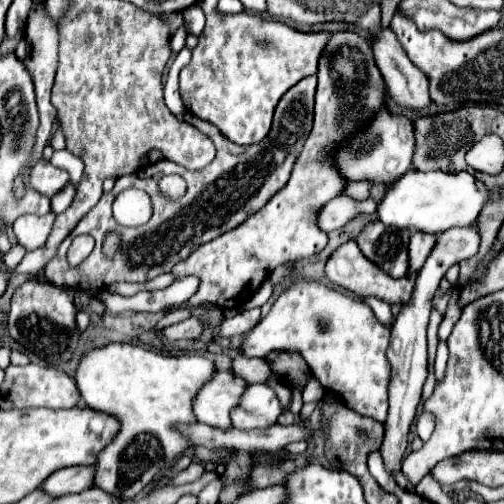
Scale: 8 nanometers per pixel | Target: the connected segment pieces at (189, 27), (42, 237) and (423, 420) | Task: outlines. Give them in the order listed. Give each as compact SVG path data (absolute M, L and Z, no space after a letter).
M196 4L196 6L188 8L188 10L182 12L182 14L184 14L184 26L186 26L186 32L198 36L198 34L202 32L202 28L204 28L204 12L202 12L202 8Z
M46 214L46 216L20 216L14 222L14 234L18 244L24 250L36 250L36 248L44 248L46 246L46 238L50 234L54 222L54 214Z
M420 412L418 420L416 420L416 434L420 436L422 442L426 442L426 440L430 440L432 432L434 432L434 416Z

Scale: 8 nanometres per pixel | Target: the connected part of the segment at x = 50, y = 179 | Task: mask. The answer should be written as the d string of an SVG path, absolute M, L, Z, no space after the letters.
M38 160L38 164L32 168L30 174L30 184L44 196L58 194L68 184L68 180L70 176L64 176L62 168L56 168L46 160Z

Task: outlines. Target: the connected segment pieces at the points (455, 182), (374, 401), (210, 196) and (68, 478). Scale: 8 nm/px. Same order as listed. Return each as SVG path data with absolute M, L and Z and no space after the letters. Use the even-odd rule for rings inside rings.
M408 170L398 178L378 202L378 218L396 228L414 228L426 234L440 234L454 226L472 226L482 206L488 200L488 190L472 174L446 172L416 172Z
M296 280L290 284L288 290L284 290L278 296L278 300L270 308L270 314L266 314L244 338L244 342L240 344L240 352L244 356L260 356L260 358L264 358L270 352L296 352L306 360L312 376L318 378L326 390L340 394L346 406L350 406L362 416L372 416L378 422L384 422L388 414L388 380L390 380L390 362L386 358L388 342L390 342L390 328L378 322L374 312L364 302L354 300L318 280Z
M308 76L306 80L300 80L298 84L294 84L294 88L290 88L290 92L286 92L286 96L282 96L282 100L278 102L274 110L272 128L266 140L262 140L260 144L252 144L252 146L238 146L226 140L218 132L218 128L214 128L214 124L194 118L192 114L186 114L184 120L196 126L214 142L216 158L212 160L212 164L208 164L202 170L192 172L174 162L160 160L152 166L150 164L142 166L134 174L120 176L114 188L100 198L100 202L78 222L78 226L60 244L56 256L46 264L46 278L54 286L60 286L60 288L68 286L74 290L102 290L114 282L146 282L146 280L156 278L158 274L170 272L174 264L186 260L198 246L242 224L248 216L258 212L278 190L286 186L292 166L298 154L302 152L306 136L312 130L314 92L316 92L316 76ZM166 174L180 174L188 182L188 192L182 200L170 202L160 194L158 182ZM126 188L140 188L150 194L154 214L148 220L148 224L138 226L138 228L126 228L114 220L112 202ZM108 232L120 234L120 246L112 258L104 256L102 252L104 236ZM80 234L90 234L96 240L96 246L92 254L80 266L70 266L66 260L66 252L72 240Z
M72 466L72 468L62 468L58 472L52 472L44 480L42 490L56 498L64 494L84 492L92 486L92 482L94 482L94 466Z

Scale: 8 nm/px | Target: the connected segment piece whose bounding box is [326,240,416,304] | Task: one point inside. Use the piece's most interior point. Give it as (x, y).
(347, 267)

